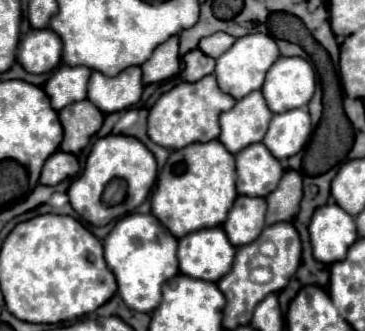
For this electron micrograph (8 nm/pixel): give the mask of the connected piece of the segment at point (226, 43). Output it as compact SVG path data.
M218 31L218 33L210 35L210 37L204 37L204 39L200 41L198 49L200 49L202 53L206 53L206 55L210 55L210 57L216 59L216 57L220 57L224 51L228 51L228 47L232 47L234 41L236 41L236 39L234 39L232 35Z

